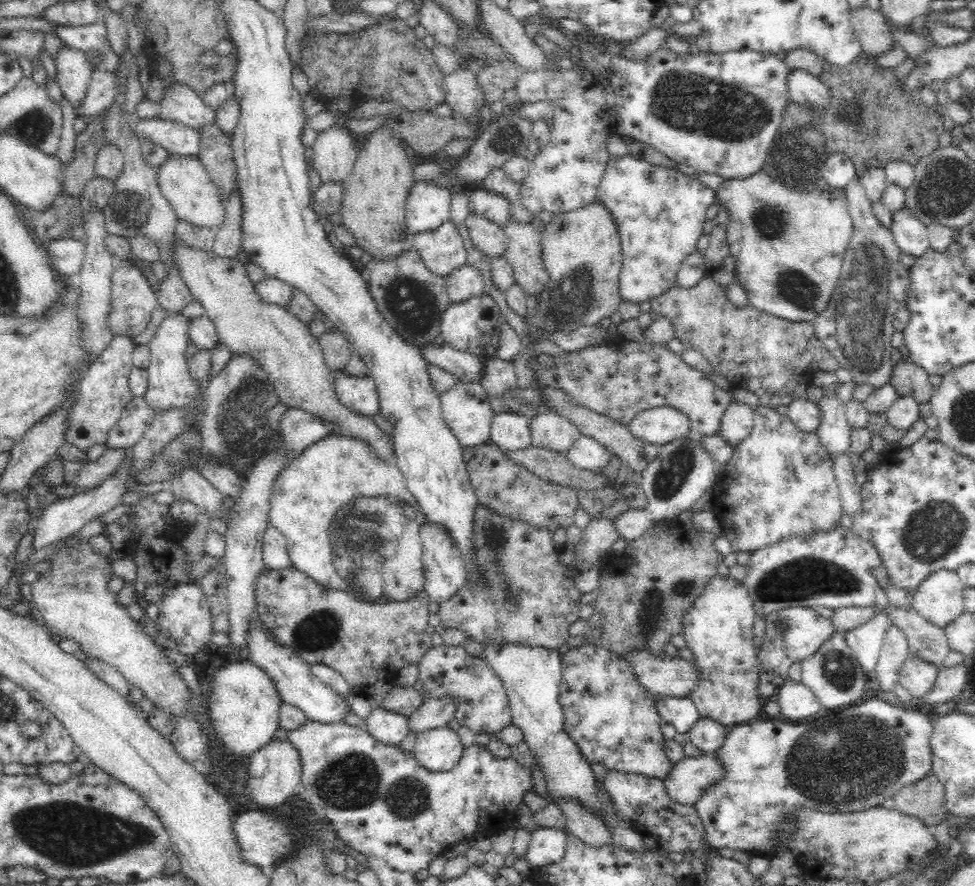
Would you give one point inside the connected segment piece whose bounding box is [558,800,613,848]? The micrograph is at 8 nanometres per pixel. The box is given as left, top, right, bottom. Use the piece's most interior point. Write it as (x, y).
(586, 826)

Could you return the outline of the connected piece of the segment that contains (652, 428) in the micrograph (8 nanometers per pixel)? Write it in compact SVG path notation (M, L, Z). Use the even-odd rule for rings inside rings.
M664 405L638 412L627 427L634 437L659 446L692 433L688 415Z

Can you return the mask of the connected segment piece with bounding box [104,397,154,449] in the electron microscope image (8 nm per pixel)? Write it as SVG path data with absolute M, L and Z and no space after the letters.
M133 397L124 407L119 421L107 434L107 448L130 449L152 424L153 408L146 404L144 397Z

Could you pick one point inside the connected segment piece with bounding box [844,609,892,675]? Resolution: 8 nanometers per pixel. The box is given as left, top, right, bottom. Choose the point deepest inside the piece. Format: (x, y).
(865, 641)

